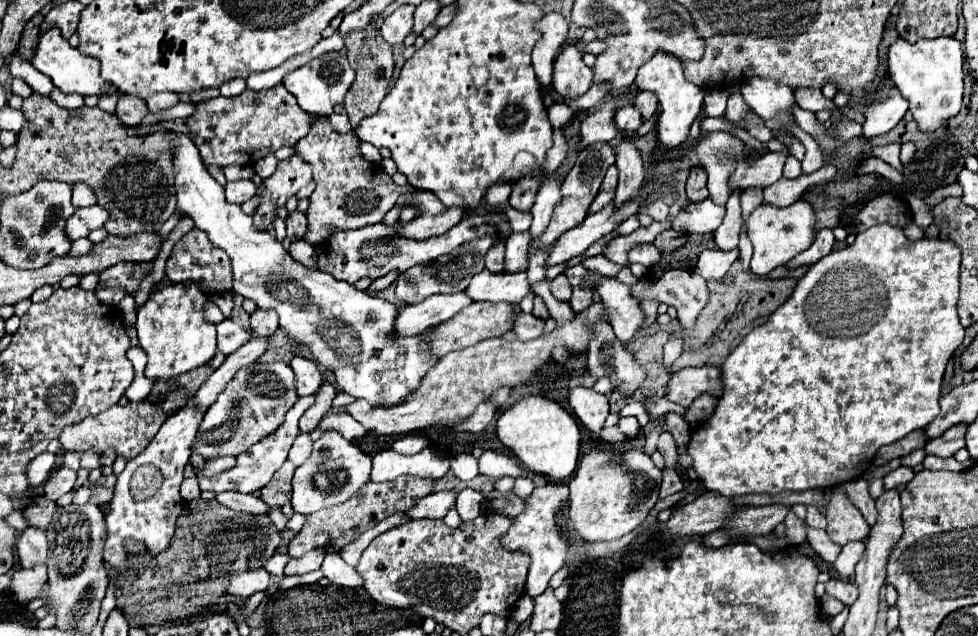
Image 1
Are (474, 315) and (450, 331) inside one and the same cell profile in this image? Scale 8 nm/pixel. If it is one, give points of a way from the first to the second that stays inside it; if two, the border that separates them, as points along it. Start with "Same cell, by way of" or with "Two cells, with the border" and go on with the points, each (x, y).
Same cell, by way of (461, 320)

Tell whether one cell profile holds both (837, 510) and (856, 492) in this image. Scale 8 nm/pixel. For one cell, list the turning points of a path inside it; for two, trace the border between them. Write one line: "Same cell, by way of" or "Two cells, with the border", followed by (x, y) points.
Two cells, with the border (839, 488), (861, 511), (865, 520), (872, 527)

